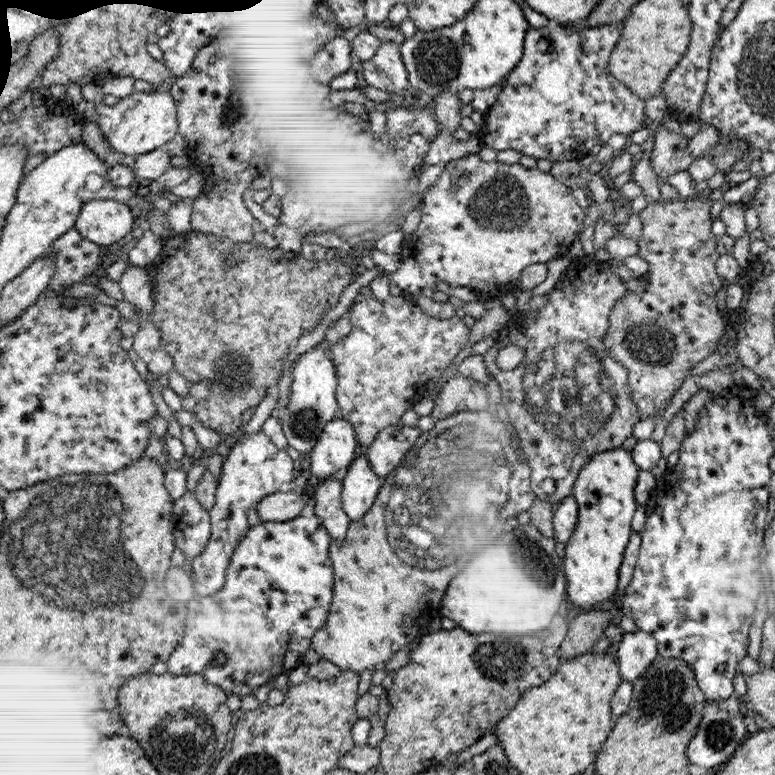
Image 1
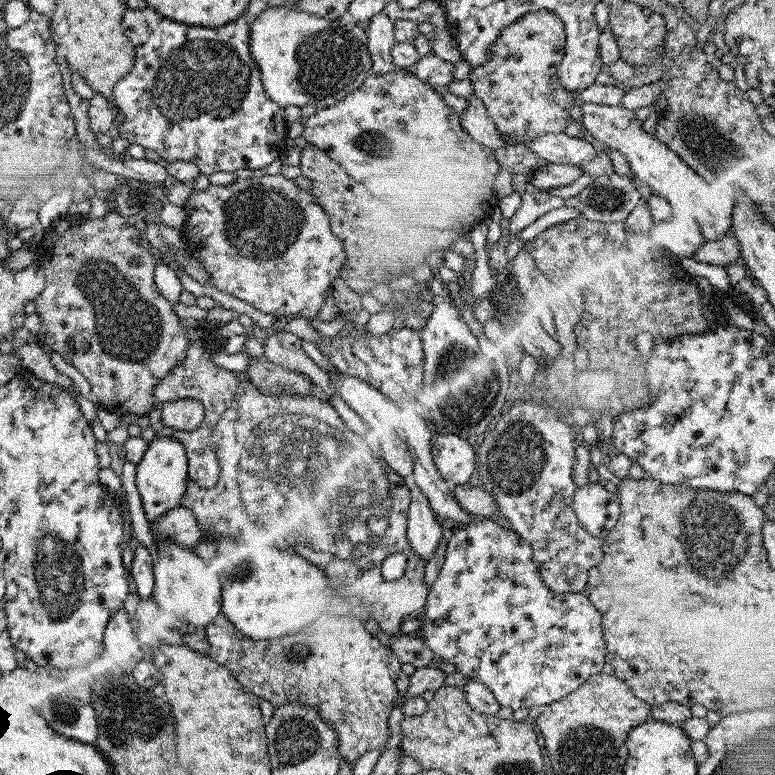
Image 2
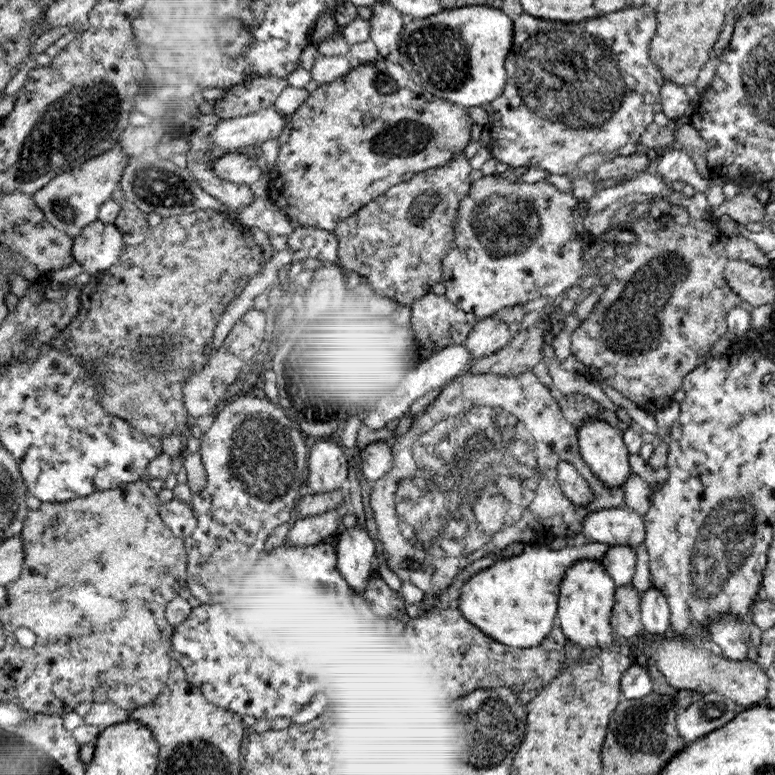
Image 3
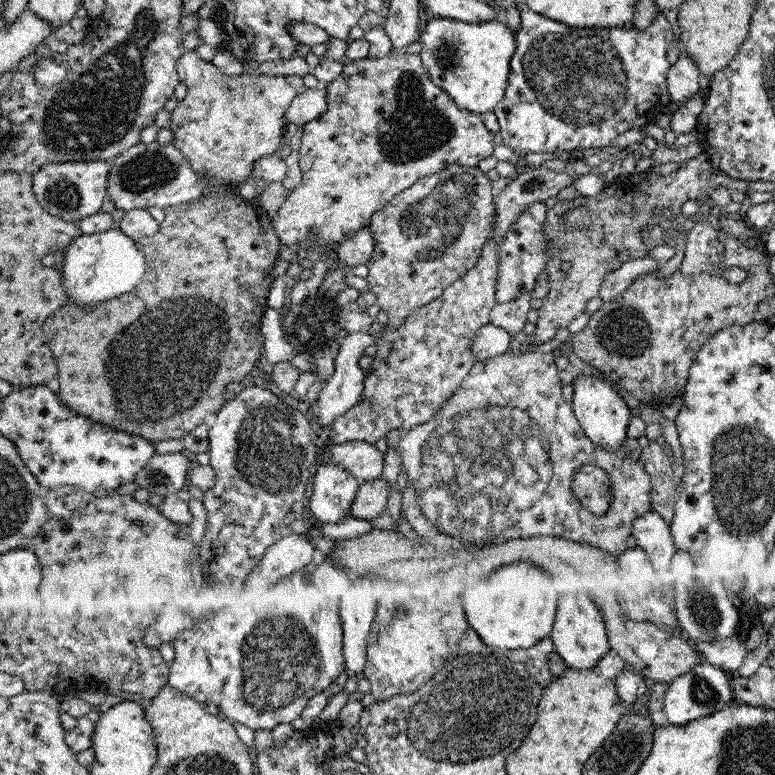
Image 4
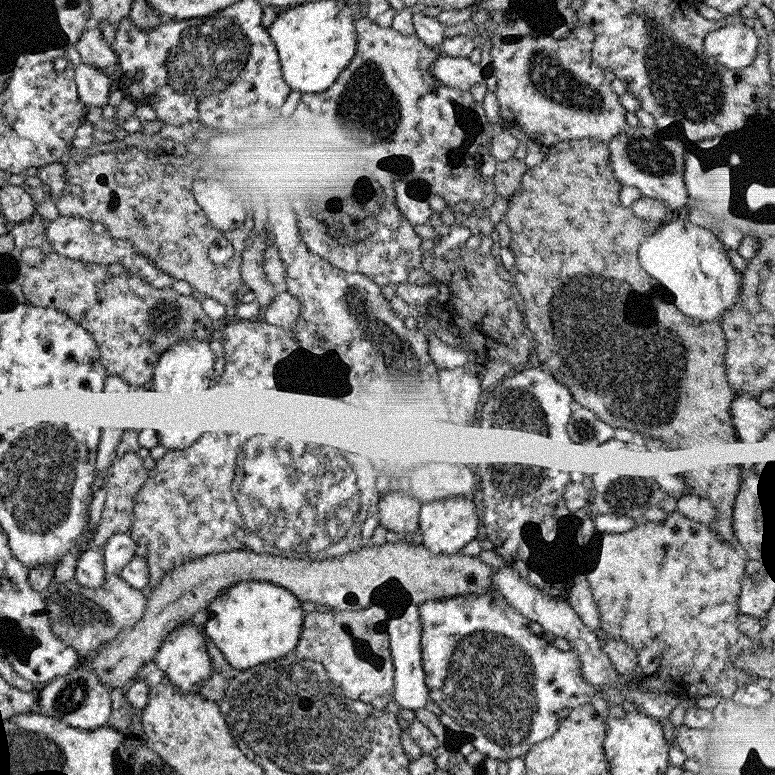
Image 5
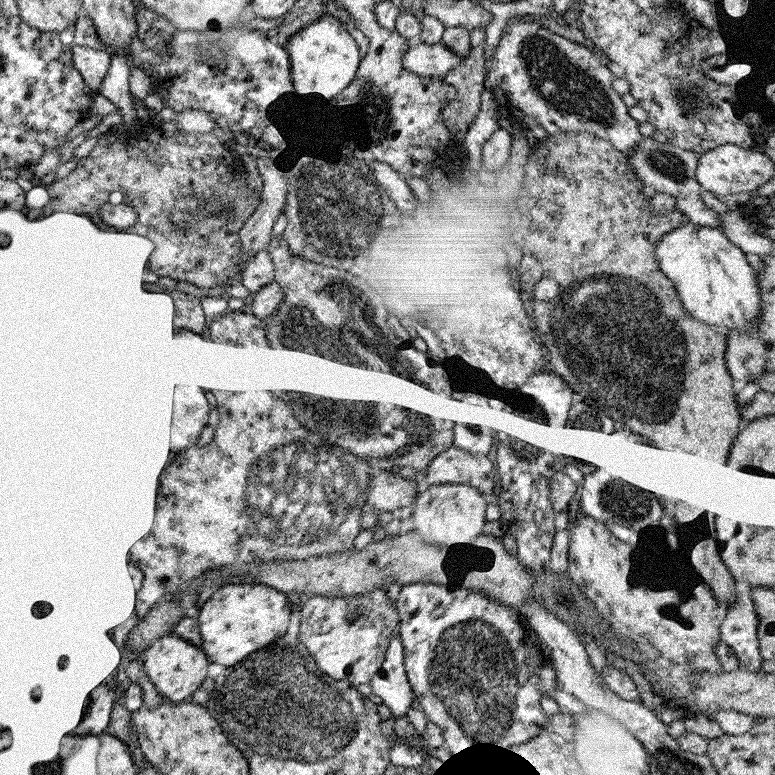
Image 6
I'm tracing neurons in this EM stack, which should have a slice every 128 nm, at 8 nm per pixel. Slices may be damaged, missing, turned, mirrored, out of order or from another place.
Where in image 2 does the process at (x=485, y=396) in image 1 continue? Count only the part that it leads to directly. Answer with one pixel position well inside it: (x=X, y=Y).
(x=263, y=374)

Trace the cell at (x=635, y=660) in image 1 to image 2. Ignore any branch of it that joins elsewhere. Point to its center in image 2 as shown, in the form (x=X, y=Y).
(x=118, y=636)

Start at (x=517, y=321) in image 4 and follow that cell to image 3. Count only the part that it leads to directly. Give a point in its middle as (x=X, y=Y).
(x=490, y=335)

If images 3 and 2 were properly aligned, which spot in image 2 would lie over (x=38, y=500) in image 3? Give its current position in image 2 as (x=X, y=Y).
(x=742, y=496)

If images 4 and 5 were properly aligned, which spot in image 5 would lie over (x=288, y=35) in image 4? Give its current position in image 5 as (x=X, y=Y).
(x=495, y=11)

